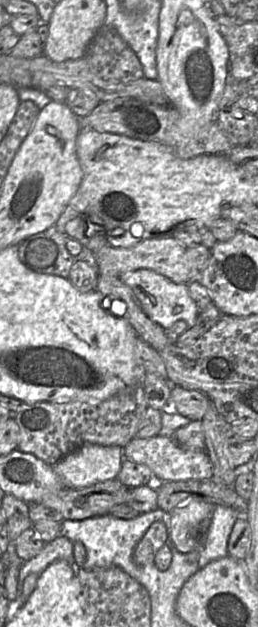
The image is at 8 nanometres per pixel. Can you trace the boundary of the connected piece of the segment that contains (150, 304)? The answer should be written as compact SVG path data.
M150 269L128 271L123 273L120 278L133 290L145 314L165 330L169 331L179 320L185 321L189 328L196 324L200 310L190 296L188 284L175 283Z

